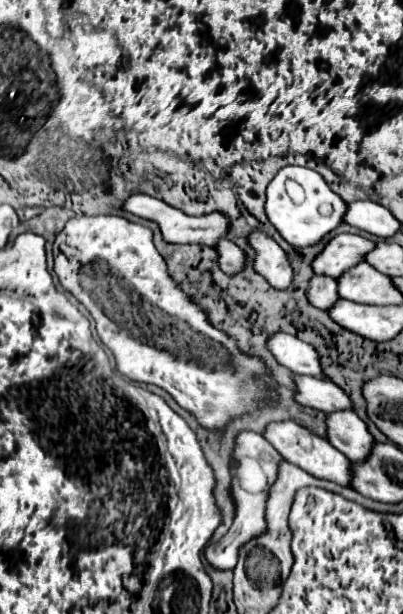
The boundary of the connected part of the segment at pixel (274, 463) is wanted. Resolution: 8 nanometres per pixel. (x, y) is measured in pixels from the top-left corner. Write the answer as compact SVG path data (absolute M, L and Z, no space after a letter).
M242 430L234 440L232 460L234 462L232 462L232 470L230 470L230 478L232 478L230 494L232 494L232 500L236 506L236 514L234 514L230 530L218 542L210 542L204 550L208 564L212 564L216 570L232 570L238 560L238 548L242 544L246 544L248 540L266 532L264 508L266 508L268 488L276 480L276 470L278 470L278 464L282 462L282 456L260 434Z

